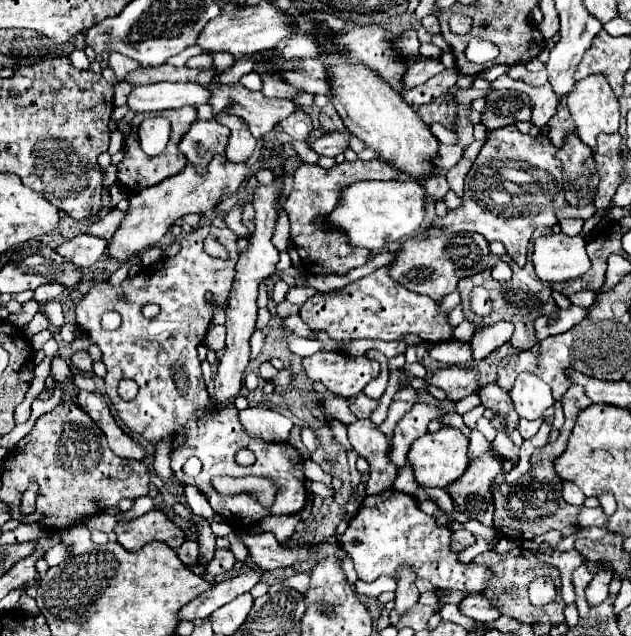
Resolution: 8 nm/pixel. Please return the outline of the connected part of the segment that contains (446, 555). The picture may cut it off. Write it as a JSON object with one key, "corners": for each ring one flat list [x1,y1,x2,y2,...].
{"corners":[[398,490,366,496,358,514,348,522,346,532,340,536,340,546,354,560,358,578,364,582,374,582,382,574,396,578,398,566,410,564,416,578,430,580,434,590,462,590,466,596,484,592,494,572,488,566,478,566,476,562,462,564,450,544,450,526,438,526,434,516,418,508,418,500,414,496]]}

